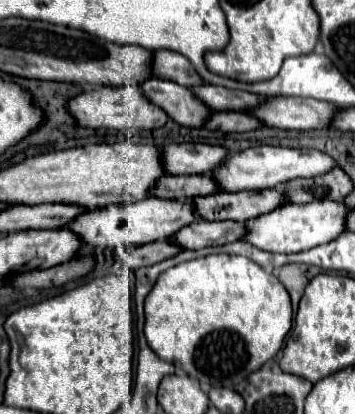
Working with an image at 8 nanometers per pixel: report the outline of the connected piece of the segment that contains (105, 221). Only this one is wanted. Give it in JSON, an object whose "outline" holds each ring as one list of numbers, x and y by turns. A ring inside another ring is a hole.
{"outline":[[148,198,136,204,116,204,116,206,106,206,94,212,86,212,70,224,70,230,76,232,88,246,96,246,96,248,114,248,120,244,142,246,142,244,168,240,176,236,184,226,192,224,196,218,198,214,190,200]]}

